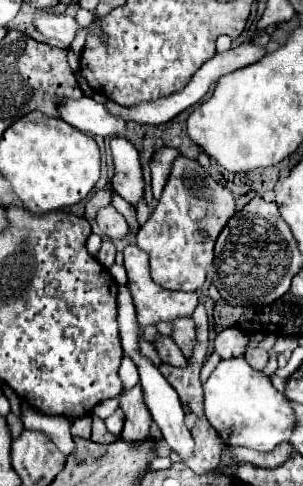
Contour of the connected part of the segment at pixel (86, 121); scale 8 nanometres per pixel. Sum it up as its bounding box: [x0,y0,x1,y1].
[61,97,127,137]

